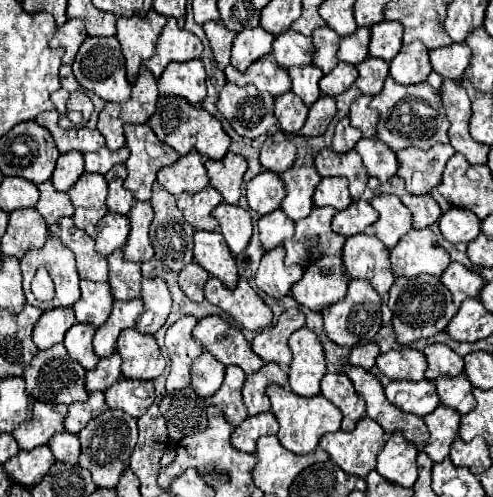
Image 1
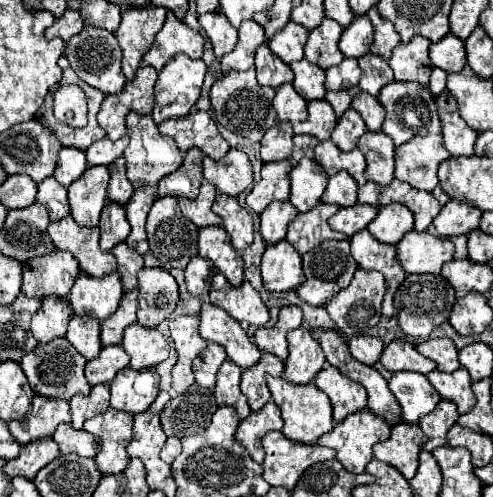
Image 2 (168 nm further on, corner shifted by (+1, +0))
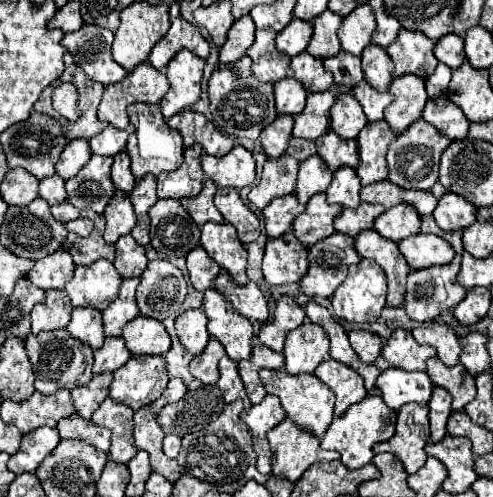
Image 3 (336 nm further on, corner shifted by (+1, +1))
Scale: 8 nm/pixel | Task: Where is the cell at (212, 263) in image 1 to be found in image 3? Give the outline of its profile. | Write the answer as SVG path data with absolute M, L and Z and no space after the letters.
M205 223L201 229L201 247L219 263L223 269L229 271L237 285L245 285L247 273L247 251L237 239L235 227L229 223Z

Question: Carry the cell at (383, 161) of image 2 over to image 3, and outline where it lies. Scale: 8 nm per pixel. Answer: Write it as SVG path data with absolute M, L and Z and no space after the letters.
M375 121L367 123L365 129L357 137L359 145L359 169L357 175L361 179L361 185L371 185L377 181L385 181L389 175L385 153L389 149L389 143L395 139L391 133L387 121Z

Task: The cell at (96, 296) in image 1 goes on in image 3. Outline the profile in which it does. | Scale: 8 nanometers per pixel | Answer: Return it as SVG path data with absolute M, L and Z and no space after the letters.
M99 259L89 267L77 267L73 279L65 285L65 291L69 293L73 307L103 311L117 297L121 281L123 279L111 261Z

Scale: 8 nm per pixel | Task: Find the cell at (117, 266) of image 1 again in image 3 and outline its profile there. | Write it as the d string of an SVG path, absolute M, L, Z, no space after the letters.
M131 235L119 237L115 247L117 247L117 259L113 265L121 273L121 277L123 279L139 277L143 273L143 269L147 267L145 249L141 245L137 245L137 241L133 241Z

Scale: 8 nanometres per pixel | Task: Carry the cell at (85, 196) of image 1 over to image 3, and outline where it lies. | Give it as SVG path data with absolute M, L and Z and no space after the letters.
M93 155L87 167L83 167L75 177L67 179L67 201L79 211L89 209L101 215L115 193L109 179L111 163L113 161L107 157Z

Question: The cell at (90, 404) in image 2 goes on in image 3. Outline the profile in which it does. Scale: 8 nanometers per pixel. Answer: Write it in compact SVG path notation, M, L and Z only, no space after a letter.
M103 373L103 377L93 377L89 385L83 385L83 387L71 391L71 399L73 399L75 411L77 411L77 415L81 419L89 421L93 411L97 409L97 405L107 399L111 379L113 377L109 373Z

